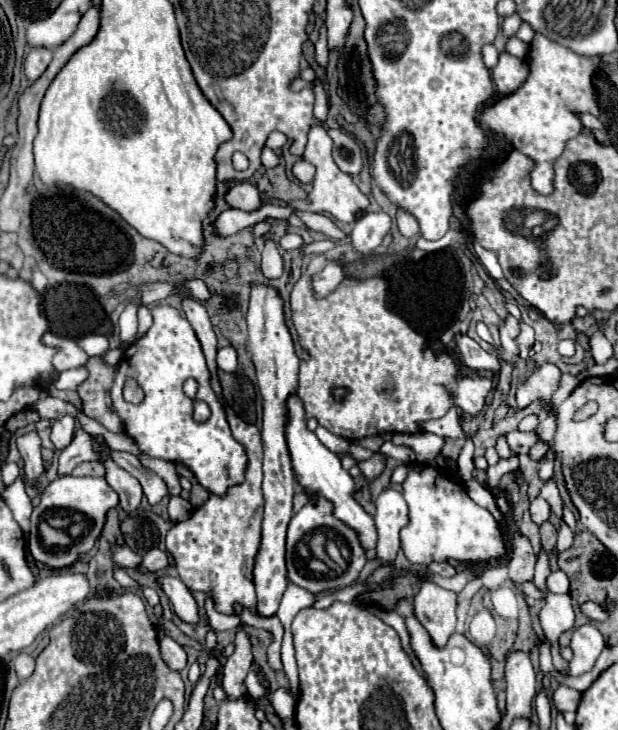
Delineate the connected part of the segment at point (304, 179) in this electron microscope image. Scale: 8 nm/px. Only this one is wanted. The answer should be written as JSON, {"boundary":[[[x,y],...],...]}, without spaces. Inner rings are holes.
{"boundary":[[[298,161],[296,165],[294,165],[294,169],[292,169],[292,173],[296,175],[296,179],[300,181],[300,183],[310,183],[312,179],[314,179],[314,167],[308,163],[308,161]]]}

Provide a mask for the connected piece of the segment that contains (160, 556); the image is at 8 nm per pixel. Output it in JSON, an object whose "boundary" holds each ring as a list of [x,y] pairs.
{"boundary":[[[152,549],[144,555],[144,573],[148,571],[160,571],[168,567],[168,553],[160,551],[160,549]]]}

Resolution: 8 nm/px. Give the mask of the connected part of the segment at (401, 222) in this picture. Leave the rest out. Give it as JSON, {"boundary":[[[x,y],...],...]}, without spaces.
{"boundary":[[[398,211],[396,215],[396,223],[398,223],[398,229],[404,237],[414,237],[420,229],[418,229],[418,223],[412,215],[408,215],[406,211]]]}

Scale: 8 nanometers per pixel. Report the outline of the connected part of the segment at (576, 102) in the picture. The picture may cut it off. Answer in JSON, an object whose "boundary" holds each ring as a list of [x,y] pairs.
{"boundary":[[[536,35],[530,45],[530,53],[526,63],[530,65],[530,75],[524,85],[498,99],[494,105],[484,109],[482,121],[490,127],[494,135],[506,137],[516,151],[524,151],[530,159],[536,161],[532,169],[532,187],[548,195],[552,193],[552,163],[564,151],[564,143],[582,131],[582,123],[576,117],[580,111],[588,111],[598,115],[598,103],[592,87],[592,73],[600,67],[600,59],[584,59],[568,47],[562,47],[556,41],[550,41],[544,35]]]}

